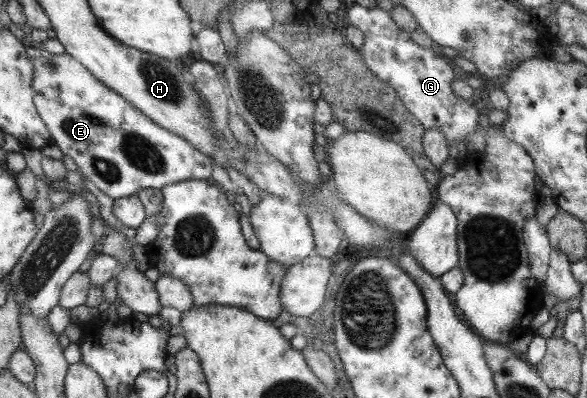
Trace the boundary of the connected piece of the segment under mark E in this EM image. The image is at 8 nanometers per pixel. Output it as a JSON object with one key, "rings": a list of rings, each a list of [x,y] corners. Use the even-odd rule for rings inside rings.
{"rings":[[[40,46],[27,47],[27,53],[35,64],[35,103],[39,115],[47,123],[52,141],[58,145],[63,155],[74,159],[79,173],[91,181],[102,193],[114,201],[137,195],[144,188],[164,188],[192,179],[212,178],[211,159],[188,143],[182,136],[144,115],[139,108],[124,99],[118,92],[112,91],[92,75],[77,59],[68,52],[51,54]]]}

